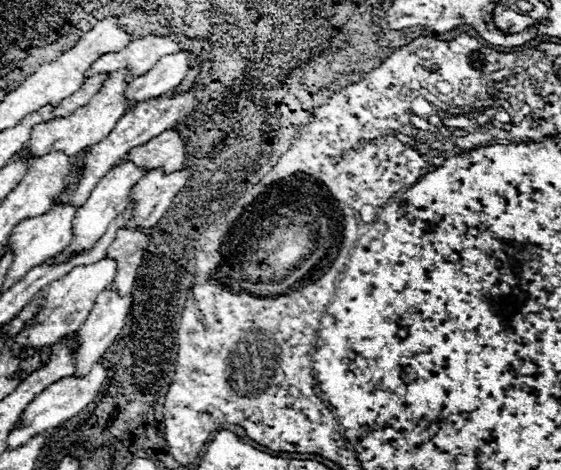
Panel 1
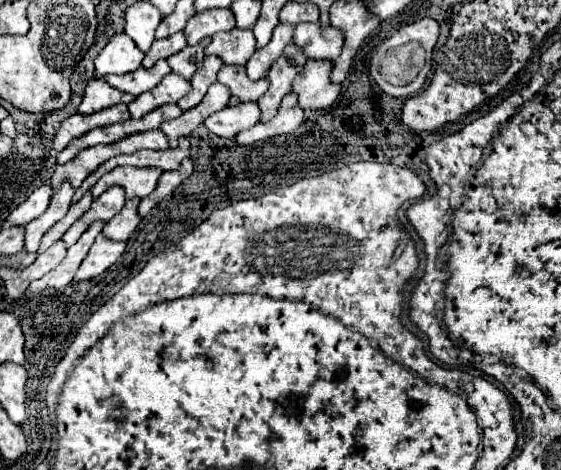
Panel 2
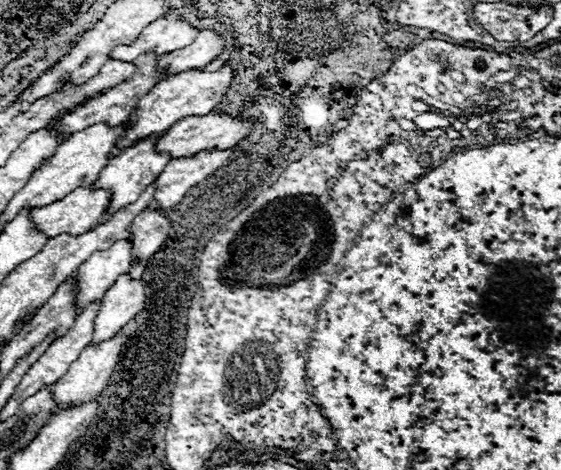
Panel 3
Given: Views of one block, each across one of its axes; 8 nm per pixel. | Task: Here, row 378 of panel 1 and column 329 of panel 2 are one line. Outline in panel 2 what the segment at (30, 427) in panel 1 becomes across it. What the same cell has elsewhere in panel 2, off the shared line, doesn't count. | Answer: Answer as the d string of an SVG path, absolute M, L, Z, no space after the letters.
M306 62L302 72L296 76L292 90L298 94L298 102L302 108L328 108L340 94L340 86L330 80L332 64L330 62Z

